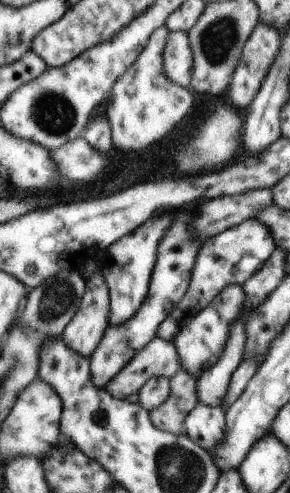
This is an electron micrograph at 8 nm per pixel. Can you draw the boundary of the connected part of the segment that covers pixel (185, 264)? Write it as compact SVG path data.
M180 214L174 218L172 228L166 232L168 236L164 238L164 242L160 242L160 256L156 260L156 268L154 268L154 274L150 280L148 300L144 300L144 304L140 306L138 316L132 316L124 326L108 328L106 340L102 340L100 346L96 348L96 352L92 354L90 376L92 376L92 384L96 384L98 388L104 388L140 349L157 336L157 330L162 324L162 320L176 308L176 304L186 294L194 258L200 250L200 242L196 238L192 238L192 234L188 232L188 224L190 224L190 214Z

